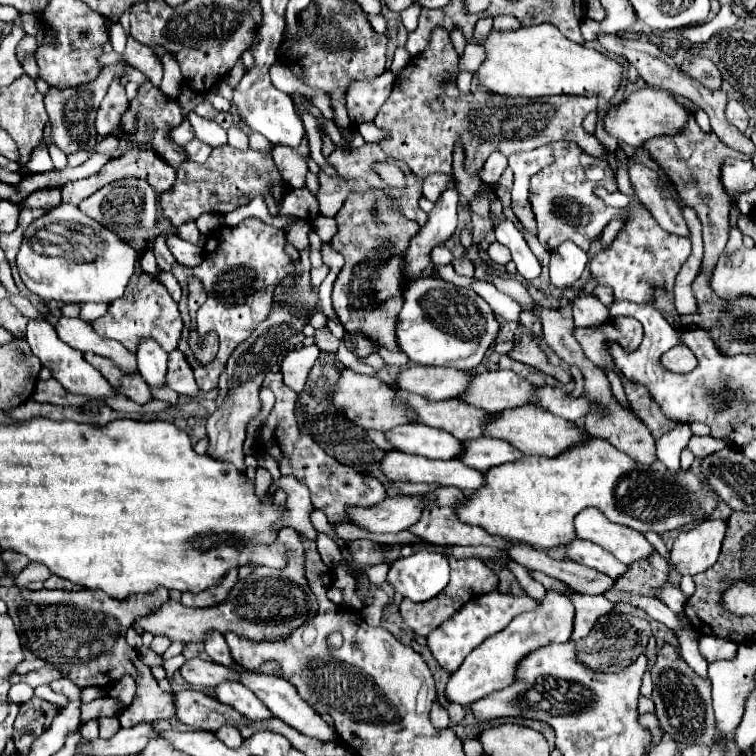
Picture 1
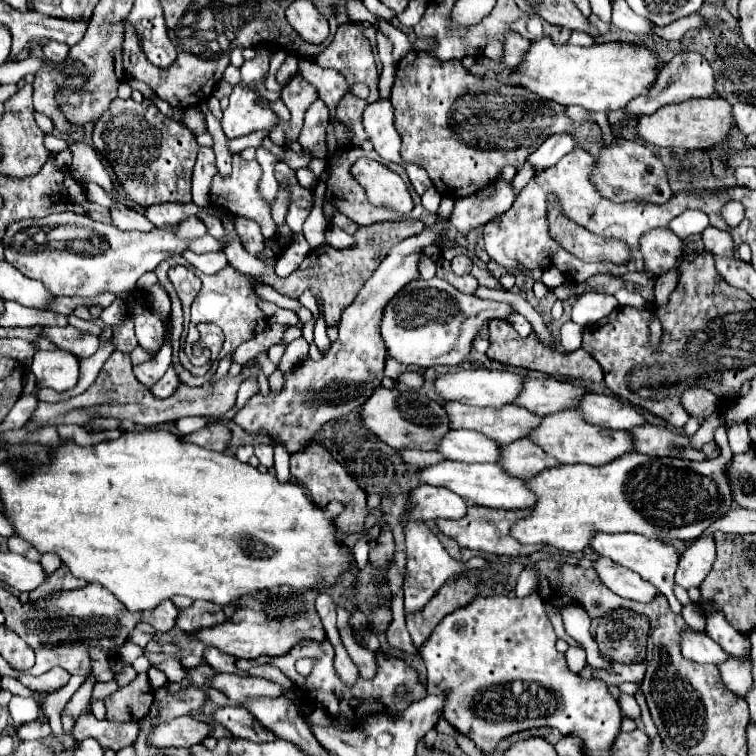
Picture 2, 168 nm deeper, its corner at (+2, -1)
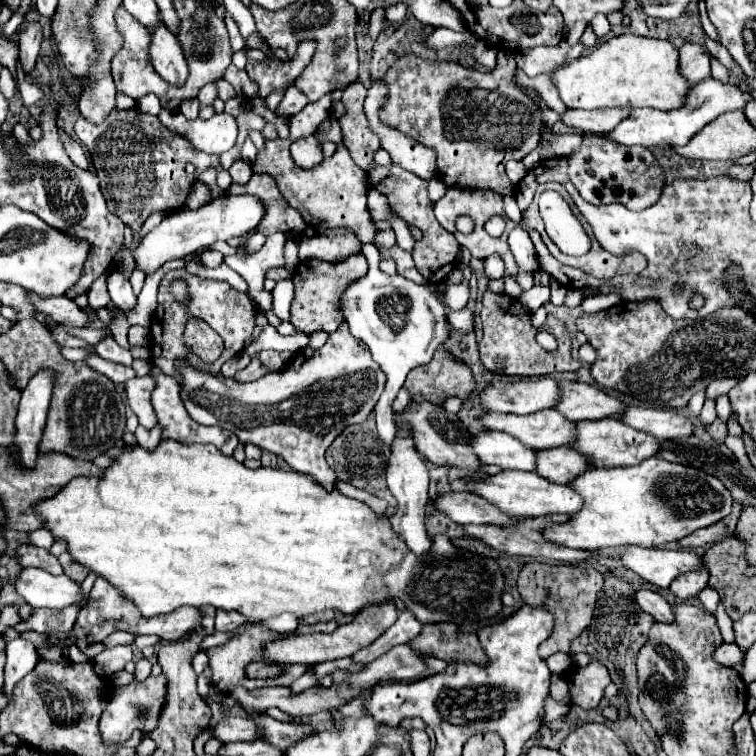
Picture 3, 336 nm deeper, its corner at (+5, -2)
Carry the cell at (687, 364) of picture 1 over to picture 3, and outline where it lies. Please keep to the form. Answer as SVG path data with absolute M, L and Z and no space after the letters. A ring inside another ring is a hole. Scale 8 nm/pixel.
M726 377L726 379L714 379L708 389L706 389L706 397L718 397L722 393L728 393L740 379L734 379L734 377Z

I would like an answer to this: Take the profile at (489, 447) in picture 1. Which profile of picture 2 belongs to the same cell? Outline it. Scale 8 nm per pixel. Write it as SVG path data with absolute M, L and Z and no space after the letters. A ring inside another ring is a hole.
M527 438L501 446L501 456L497 464L515 478L531 478L533 474L549 466L557 466L553 458L549 458L539 446L533 446L533 442L529 442Z

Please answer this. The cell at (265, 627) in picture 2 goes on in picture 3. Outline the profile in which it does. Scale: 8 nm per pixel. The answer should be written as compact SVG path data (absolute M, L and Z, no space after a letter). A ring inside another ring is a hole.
M386 603L382 607L370 605L366 607L366 611L360 611L352 623L338 627L332 635L322 635L322 633L290 635L288 639L270 643L270 647L266 647L266 657L274 659L276 663L304 663L304 665L316 665L322 661L352 657L356 651L372 645L396 621L396 617L398 617L398 609L394 607L394 603Z

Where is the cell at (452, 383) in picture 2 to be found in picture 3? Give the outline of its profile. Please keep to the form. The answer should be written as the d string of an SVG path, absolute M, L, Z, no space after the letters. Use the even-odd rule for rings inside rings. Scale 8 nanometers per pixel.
M552 377L524 379L504 385L490 385L480 393L482 407L500 413L530 415L540 409L554 409L560 401L560 381Z

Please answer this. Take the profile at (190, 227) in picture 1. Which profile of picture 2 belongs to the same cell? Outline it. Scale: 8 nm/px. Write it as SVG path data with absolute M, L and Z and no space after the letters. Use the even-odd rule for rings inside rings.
M205 234L203 238L191 240L191 242L189 242L189 250L197 252L197 254L205 254L205 252L215 252L215 250L223 250L223 248L221 248L221 244L219 244L213 236Z

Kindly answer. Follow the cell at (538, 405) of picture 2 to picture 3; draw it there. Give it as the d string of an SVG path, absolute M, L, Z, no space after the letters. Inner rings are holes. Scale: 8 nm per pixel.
M562 381L562 403L558 403L560 413L568 415L572 421L598 421L606 417L618 417L624 411L624 403L618 397L612 397L604 393L602 389L586 383L572 383L572 381Z

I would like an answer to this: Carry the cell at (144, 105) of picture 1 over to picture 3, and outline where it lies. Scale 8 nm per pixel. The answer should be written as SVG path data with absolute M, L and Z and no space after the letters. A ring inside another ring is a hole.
M116 109L102 125L92 125L80 117L74 129L78 141L92 157L108 211L132 231L138 231L152 213L180 211L186 203L192 183L196 183L202 171L224 171L218 155L198 155L198 151L194 151L186 139L178 139L178 135L170 133L158 117L140 113L138 109ZM186 163L196 165L192 175L182 173Z

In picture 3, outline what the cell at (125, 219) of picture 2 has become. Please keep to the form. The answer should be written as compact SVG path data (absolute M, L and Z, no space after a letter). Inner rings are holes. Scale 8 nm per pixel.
M113 261L108 269L100 275L100 279L98 281L94 281L94 285L90 287L90 291L86 293L88 295L88 307L94 311L94 309L102 309L102 307L108 307L110 305L110 297L108 297L108 291L106 291L106 277L110 271L114 270L116 266L116 262Z

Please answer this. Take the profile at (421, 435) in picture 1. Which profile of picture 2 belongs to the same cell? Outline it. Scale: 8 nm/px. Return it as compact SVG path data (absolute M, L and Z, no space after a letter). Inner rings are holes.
M449 430L441 440L437 440L437 448L445 460L457 462L495 462L499 458L499 446L477 434L473 430Z

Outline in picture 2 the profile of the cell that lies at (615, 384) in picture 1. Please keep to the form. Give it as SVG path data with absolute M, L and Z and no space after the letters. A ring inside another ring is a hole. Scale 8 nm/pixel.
M491 320L489 322L489 350L487 356L491 360L497 360L501 364L509 364L509 366L519 366L519 368L531 368L531 370L539 370L543 374L549 376L569 376L573 380L583 380L589 384L597 384L603 382L603 370L601 366L589 356L585 354L585 350L573 352L573 354L561 354L549 346L545 346L539 338L535 338L533 334L529 334L527 338L521 338L513 326L505 320Z

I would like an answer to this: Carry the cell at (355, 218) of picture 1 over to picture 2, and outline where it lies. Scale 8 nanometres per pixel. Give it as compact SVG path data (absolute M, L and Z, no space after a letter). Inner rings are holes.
M223 216L221 222L223 222L223 228L225 228L225 240L221 244L225 248L223 252L225 252L227 260L231 262L231 266L237 266L245 274L257 274L257 278L261 278L261 282L273 286L275 290L279 290L281 294L285 294L289 298L299 298L305 288L311 288L315 294L321 296L321 302L323 302L321 308L325 312L327 326L339 326L343 310L353 304L353 300L357 298L361 286L371 278L373 270L377 270L377 266L385 258L385 252L389 252L405 236L417 234L419 230L425 228L421 222L415 222L415 220L405 220L405 224L371 224L371 226L359 226L357 232L355 232L355 244L353 246L337 250L333 246L323 244L319 248L313 248L313 252L307 254L307 258L303 260L303 264L293 274L289 274L287 278L279 278L273 270L265 270L265 266L261 266L261 260L257 260L255 256L251 256L243 248L241 240L239 240L239 236L235 232L235 222L233 222L231 216Z

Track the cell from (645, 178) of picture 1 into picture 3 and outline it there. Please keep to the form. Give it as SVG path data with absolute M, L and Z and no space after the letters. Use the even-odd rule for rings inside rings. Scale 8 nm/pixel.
M602 135L582 137L582 145L568 157L568 177L588 203L622 203L632 211L650 207L664 187L664 171L650 151L644 147L626 147Z

